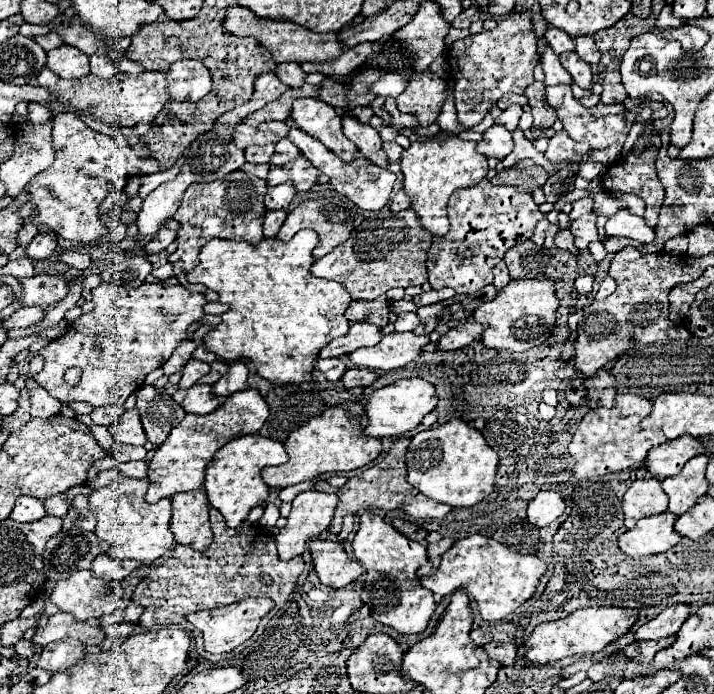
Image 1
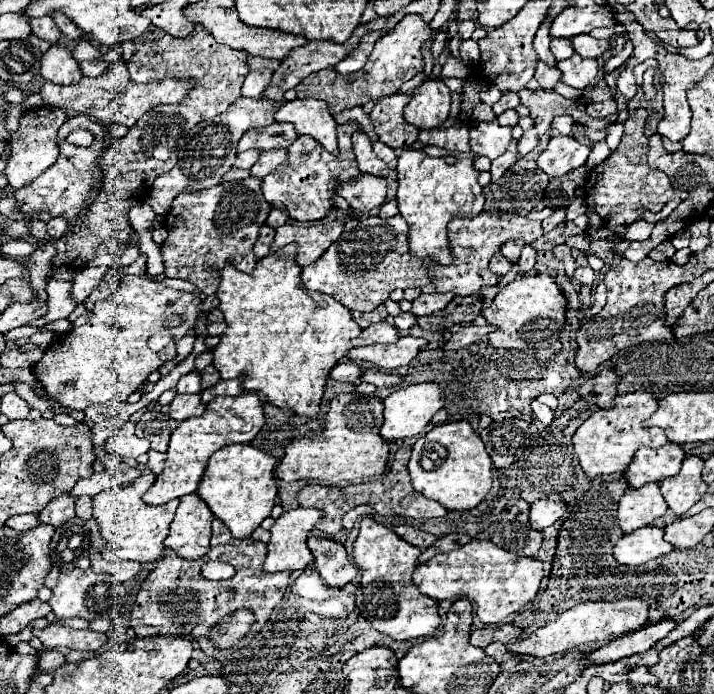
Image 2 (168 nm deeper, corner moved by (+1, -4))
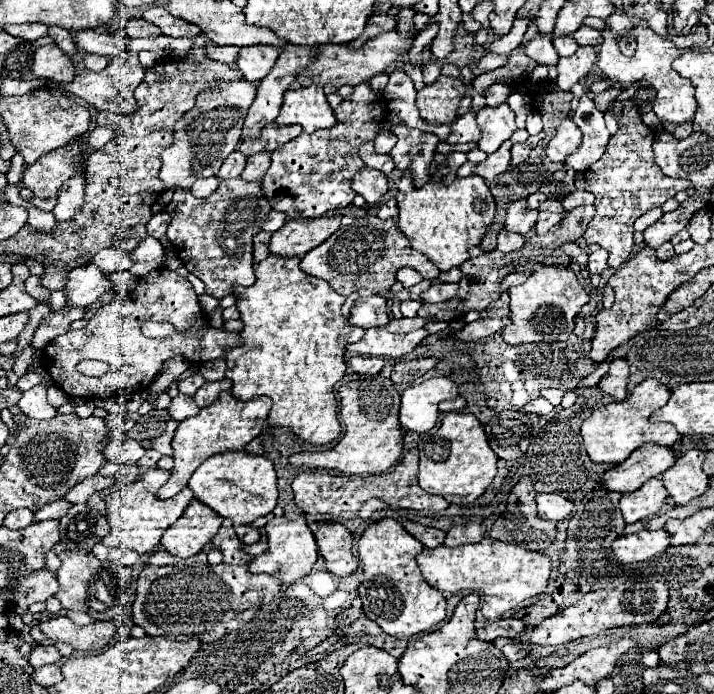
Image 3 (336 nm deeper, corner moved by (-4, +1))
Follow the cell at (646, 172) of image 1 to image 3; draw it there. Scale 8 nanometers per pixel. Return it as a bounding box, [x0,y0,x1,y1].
[583,100,693,268]

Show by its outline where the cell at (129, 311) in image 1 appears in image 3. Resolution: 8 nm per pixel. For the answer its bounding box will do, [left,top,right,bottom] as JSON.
[41,268,225,398]

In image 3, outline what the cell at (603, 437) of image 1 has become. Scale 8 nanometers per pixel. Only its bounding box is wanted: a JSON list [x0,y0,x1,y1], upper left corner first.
[581,378,681,466]

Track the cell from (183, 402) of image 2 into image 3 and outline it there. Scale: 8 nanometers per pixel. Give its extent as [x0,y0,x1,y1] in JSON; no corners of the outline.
[167,394,201,422]

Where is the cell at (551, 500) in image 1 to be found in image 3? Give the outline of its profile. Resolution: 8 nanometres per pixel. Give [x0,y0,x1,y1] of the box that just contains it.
[537,494,573,522]

